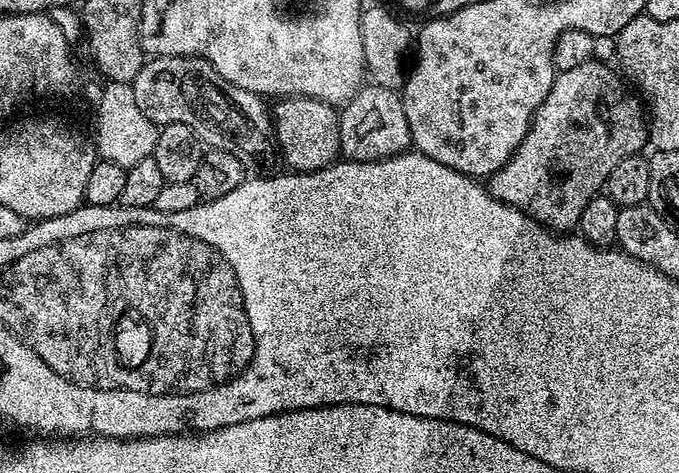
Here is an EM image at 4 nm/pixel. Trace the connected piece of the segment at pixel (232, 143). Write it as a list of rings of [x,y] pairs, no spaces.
[[[153,56],[145,59],[144,64],[138,70],[138,74],[130,82],[134,90],[134,102],[138,102],[138,110],[142,110],[142,114],[146,114],[146,118],[150,118],[158,126],[170,123],[181,123],[188,126],[194,135],[203,142],[209,149],[217,152],[229,152],[234,154],[239,160],[251,162],[251,160],[268,160],[274,156],[274,122],[264,110],[265,101],[261,99],[255,92],[248,92],[244,88],[234,86],[230,82],[226,82],[226,78],[222,78],[222,74],[218,74],[218,70],[214,70],[214,66],[210,62],[200,59],[199,56]]]

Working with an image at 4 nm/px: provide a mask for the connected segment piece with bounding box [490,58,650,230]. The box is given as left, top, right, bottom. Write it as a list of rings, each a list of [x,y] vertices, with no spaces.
[[[593,58],[574,70],[557,71],[550,94],[546,94],[542,106],[538,106],[526,138],[522,138],[518,150],[514,150],[514,154],[490,178],[493,196],[500,197],[519,212],[525,212],[545,228],[575,229],[582,218],[582,210],[607,185],[610,170],[614,170],[622,158],[643,153],[644,144],[646,148],[649,143],[650,128],[641,101],[624,89],[623,82],[608,67],[605,61]]]

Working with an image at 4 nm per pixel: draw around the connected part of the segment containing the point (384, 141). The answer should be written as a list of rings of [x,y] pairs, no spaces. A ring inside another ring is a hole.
[[[369,83],[367,86],[361,87],[360,91],[352,95],[351,100],[339,109],[340,113],[340,150],[341,153],[349,160],[384,160],[388,156],[397,156],[400,152],[407,152],[413,147],[412,135],[410,134],[410,126],[406,122],[406,112],[402,110],[402,102],[400,101],[400,92],[394,88],[384,88],[381,84]]]

